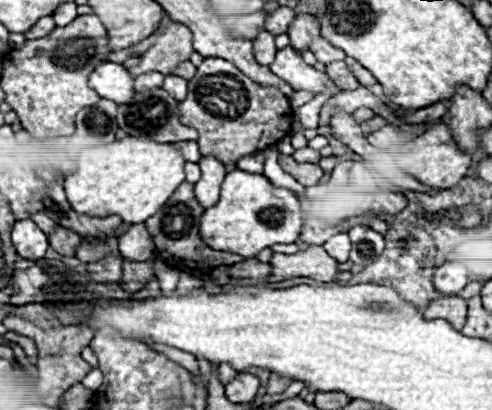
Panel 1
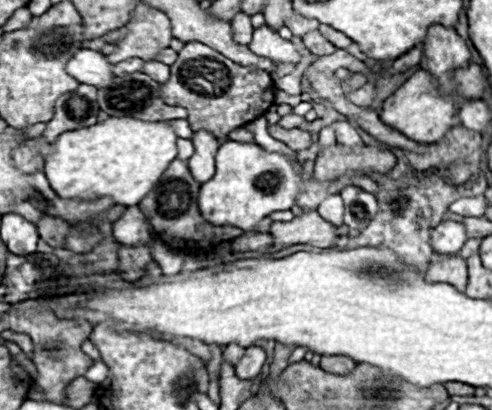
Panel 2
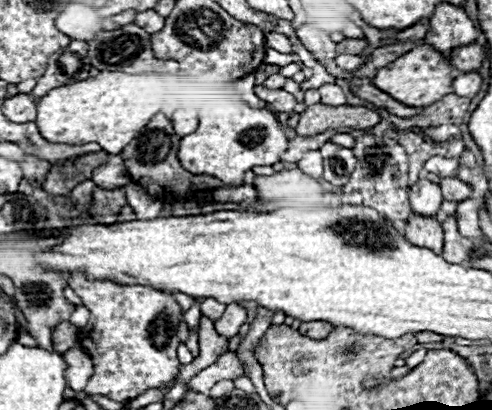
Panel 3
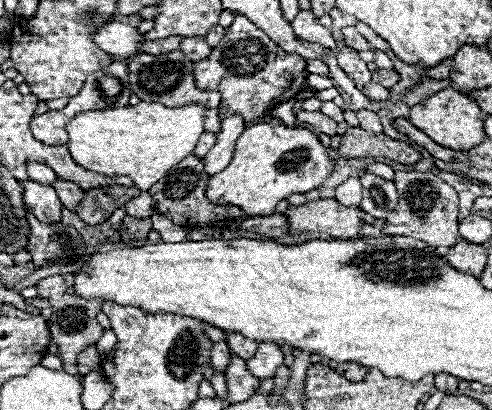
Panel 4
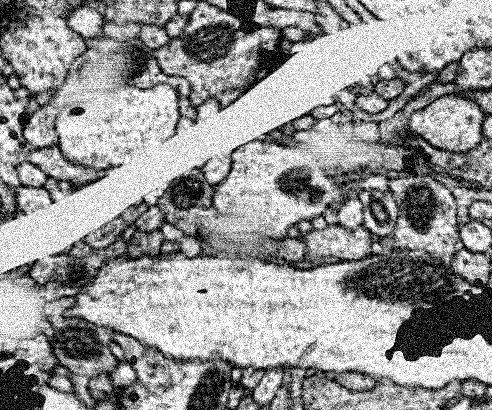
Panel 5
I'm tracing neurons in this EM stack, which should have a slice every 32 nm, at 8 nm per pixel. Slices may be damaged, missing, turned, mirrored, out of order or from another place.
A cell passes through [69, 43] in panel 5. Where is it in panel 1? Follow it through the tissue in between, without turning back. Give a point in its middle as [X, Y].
[46, 81]

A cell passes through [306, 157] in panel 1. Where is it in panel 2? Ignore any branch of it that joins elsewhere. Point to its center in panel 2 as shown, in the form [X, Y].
[288, 122]

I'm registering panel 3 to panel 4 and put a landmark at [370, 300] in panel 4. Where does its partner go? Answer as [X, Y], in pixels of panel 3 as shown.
[341, 266]

